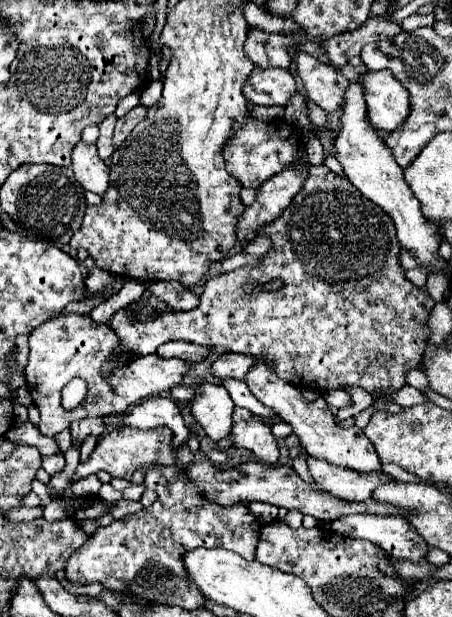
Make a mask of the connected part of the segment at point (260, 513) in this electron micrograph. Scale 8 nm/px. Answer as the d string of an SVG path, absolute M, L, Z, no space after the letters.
M249 502L247 508L249 508L251 514L255 514L255 518L257 518L259 522L271 522L271 520L275 520L278 515L278 507L265 504L265 502Z

